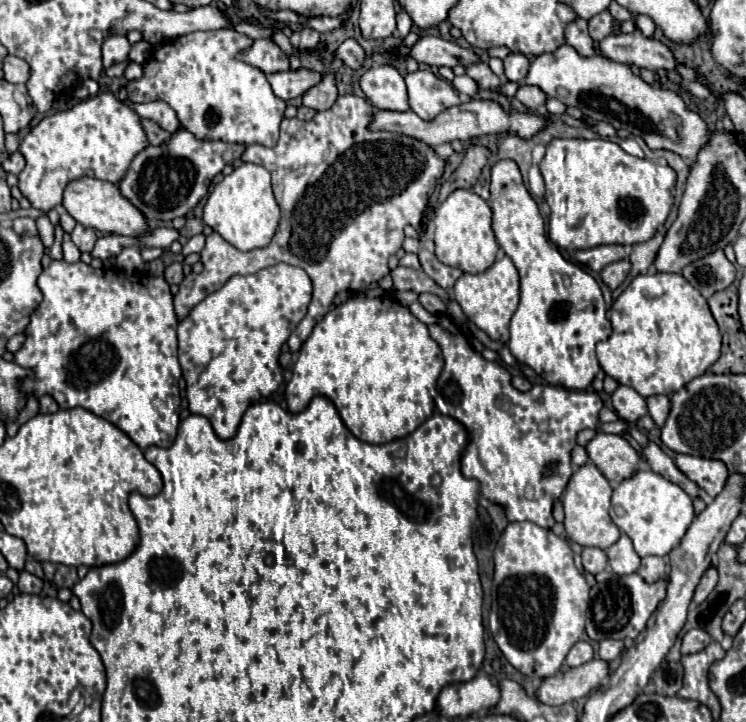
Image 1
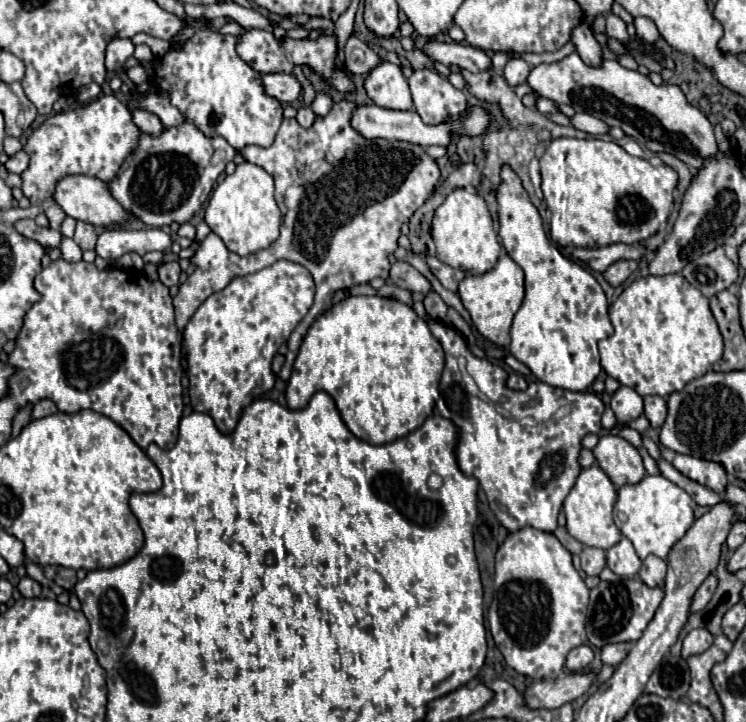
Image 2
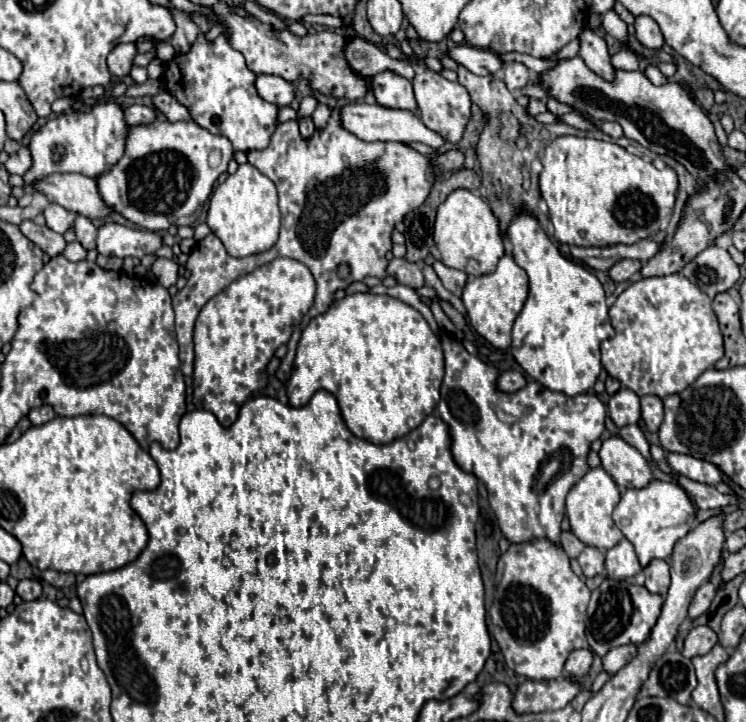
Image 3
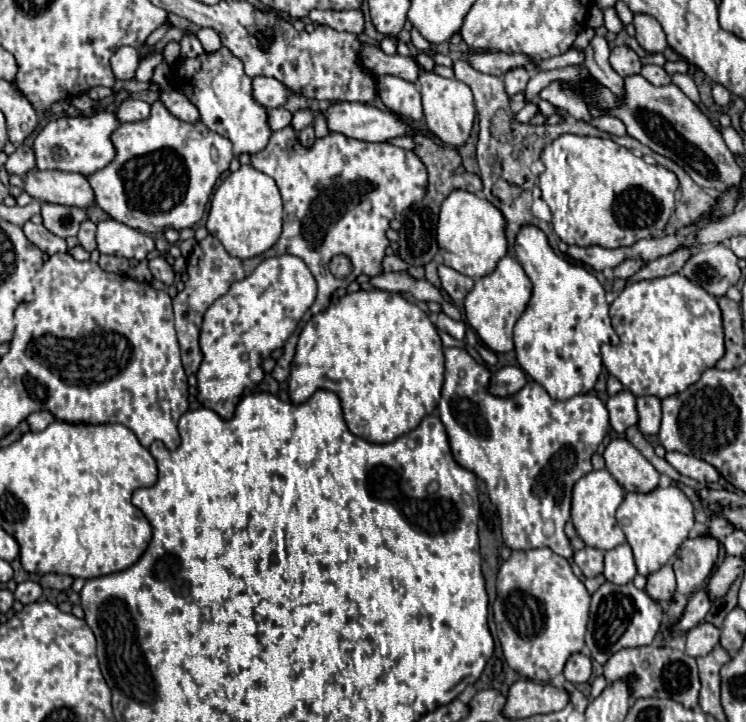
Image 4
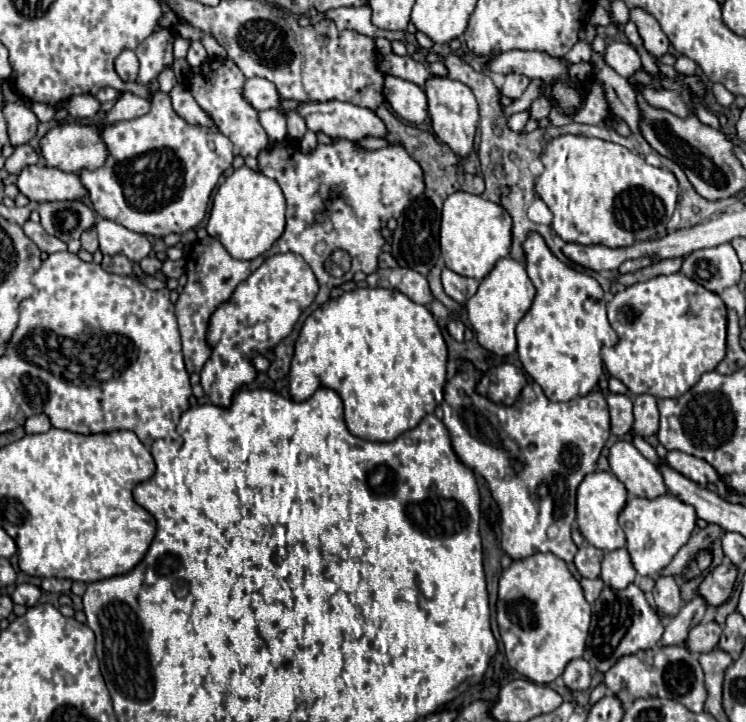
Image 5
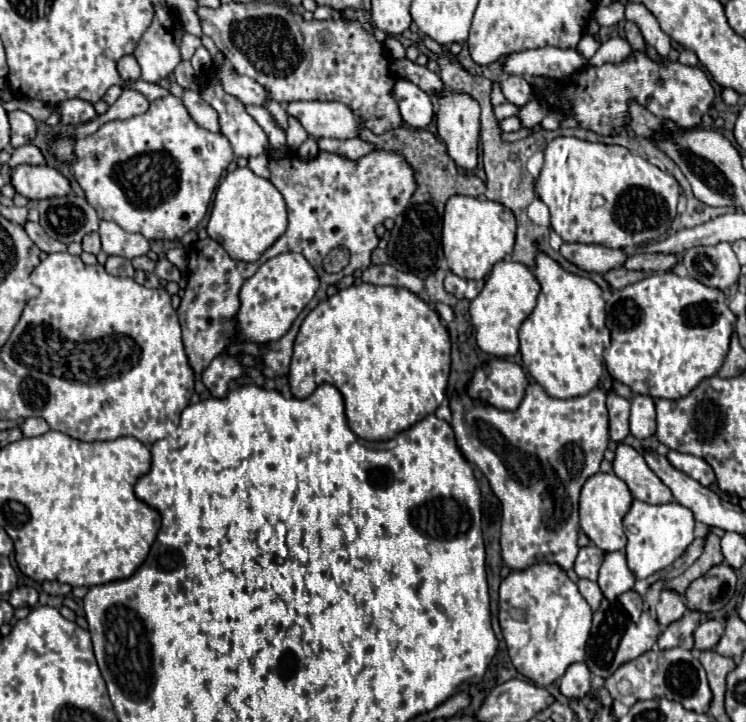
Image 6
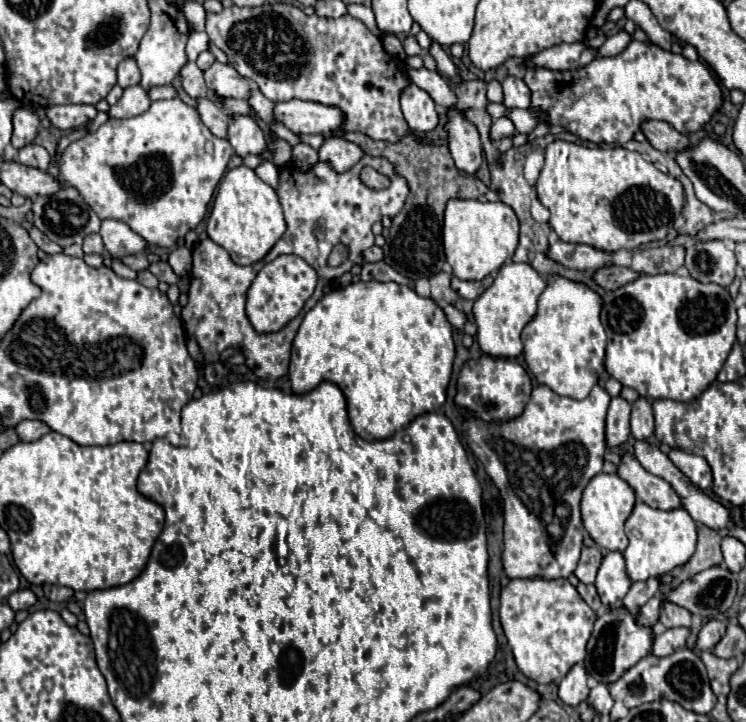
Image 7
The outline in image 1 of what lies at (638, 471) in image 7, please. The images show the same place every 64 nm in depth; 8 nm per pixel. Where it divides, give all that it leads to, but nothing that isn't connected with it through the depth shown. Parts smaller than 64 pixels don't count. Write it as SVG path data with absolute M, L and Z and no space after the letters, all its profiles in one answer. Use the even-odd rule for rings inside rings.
M598 432L584 448L588 458L598 466L610 484L620 484L624 478L630 478L638 470L638 452L626 438L618 434Z

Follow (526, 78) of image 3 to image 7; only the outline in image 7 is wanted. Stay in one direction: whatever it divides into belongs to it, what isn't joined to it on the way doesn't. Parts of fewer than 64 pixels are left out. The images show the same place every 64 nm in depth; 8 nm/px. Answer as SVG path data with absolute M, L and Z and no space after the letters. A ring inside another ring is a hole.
M508 76L502 82L504 104L508 108L528 108L530 106L530 88L518 76Z

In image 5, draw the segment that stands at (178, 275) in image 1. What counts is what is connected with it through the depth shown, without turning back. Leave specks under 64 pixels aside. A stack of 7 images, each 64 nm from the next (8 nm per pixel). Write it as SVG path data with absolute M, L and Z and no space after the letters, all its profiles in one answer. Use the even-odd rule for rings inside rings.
M144 258L139 262L140 267L144 272L148 272L148 274L158 274L160 272L160 268L162 268L162 262L158 260L158 258Z

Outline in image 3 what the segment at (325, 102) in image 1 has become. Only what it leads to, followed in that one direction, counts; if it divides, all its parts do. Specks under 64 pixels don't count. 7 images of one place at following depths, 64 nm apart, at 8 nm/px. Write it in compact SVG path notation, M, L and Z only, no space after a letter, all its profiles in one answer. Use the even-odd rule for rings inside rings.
M318 104L316 110L314 110L314 114L312 114L314 124L316 124L318 128L322 128L322 126L328 122L328 118L330 118L330 108L328 108L326 104Z

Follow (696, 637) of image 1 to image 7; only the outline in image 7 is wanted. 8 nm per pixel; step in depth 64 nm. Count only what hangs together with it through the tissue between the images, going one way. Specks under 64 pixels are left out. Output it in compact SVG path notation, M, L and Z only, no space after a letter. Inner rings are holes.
M708 620L702 626L700 634L698 634L696 646L700 650L712 650L720 642L720 638L724 636L724 632L726 632L726 624L724 622L720 622L720 620Z

